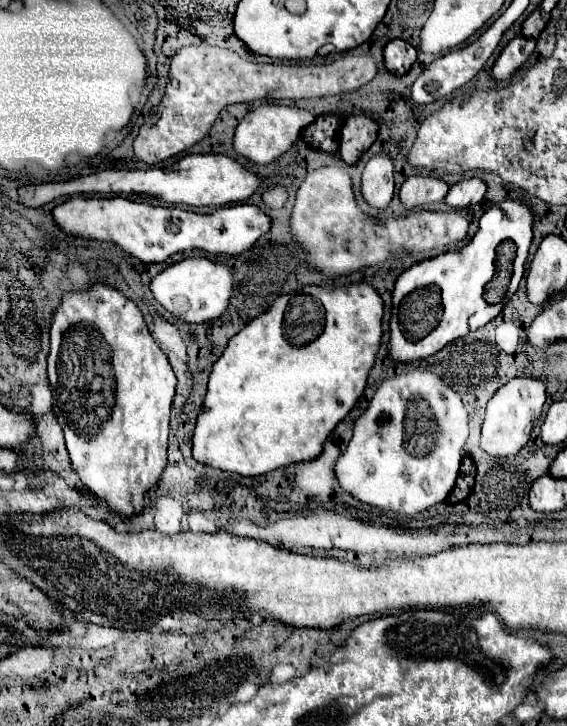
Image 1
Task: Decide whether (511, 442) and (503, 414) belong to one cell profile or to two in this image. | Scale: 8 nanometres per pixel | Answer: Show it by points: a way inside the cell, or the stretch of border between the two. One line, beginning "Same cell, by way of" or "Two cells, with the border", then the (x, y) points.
Same cell, by way of (506, 429)

